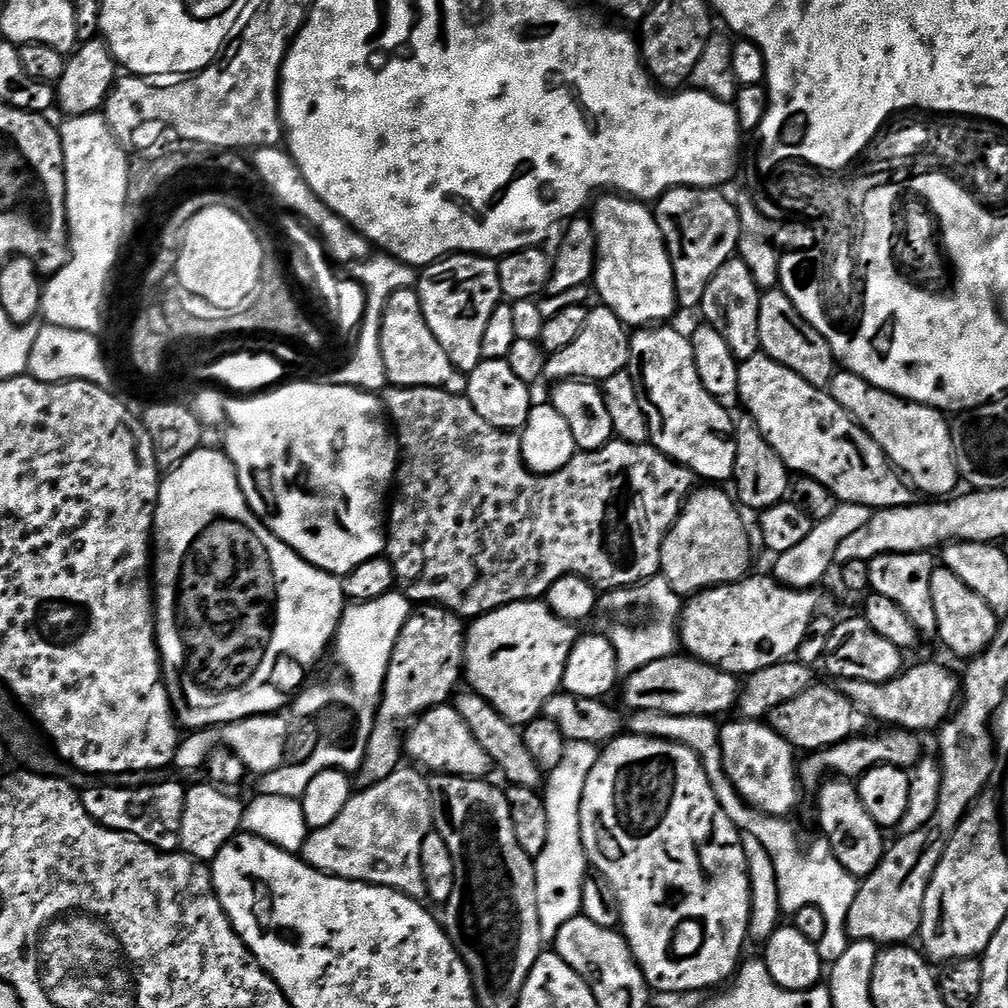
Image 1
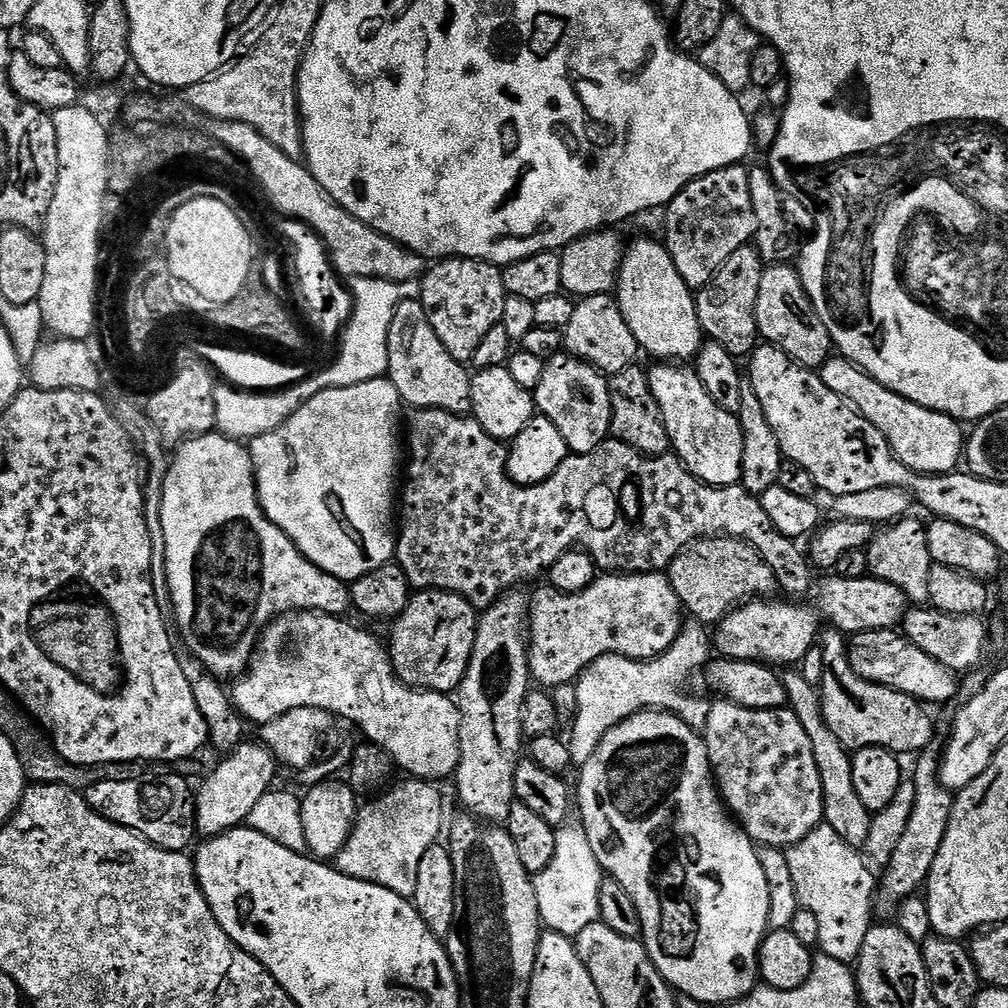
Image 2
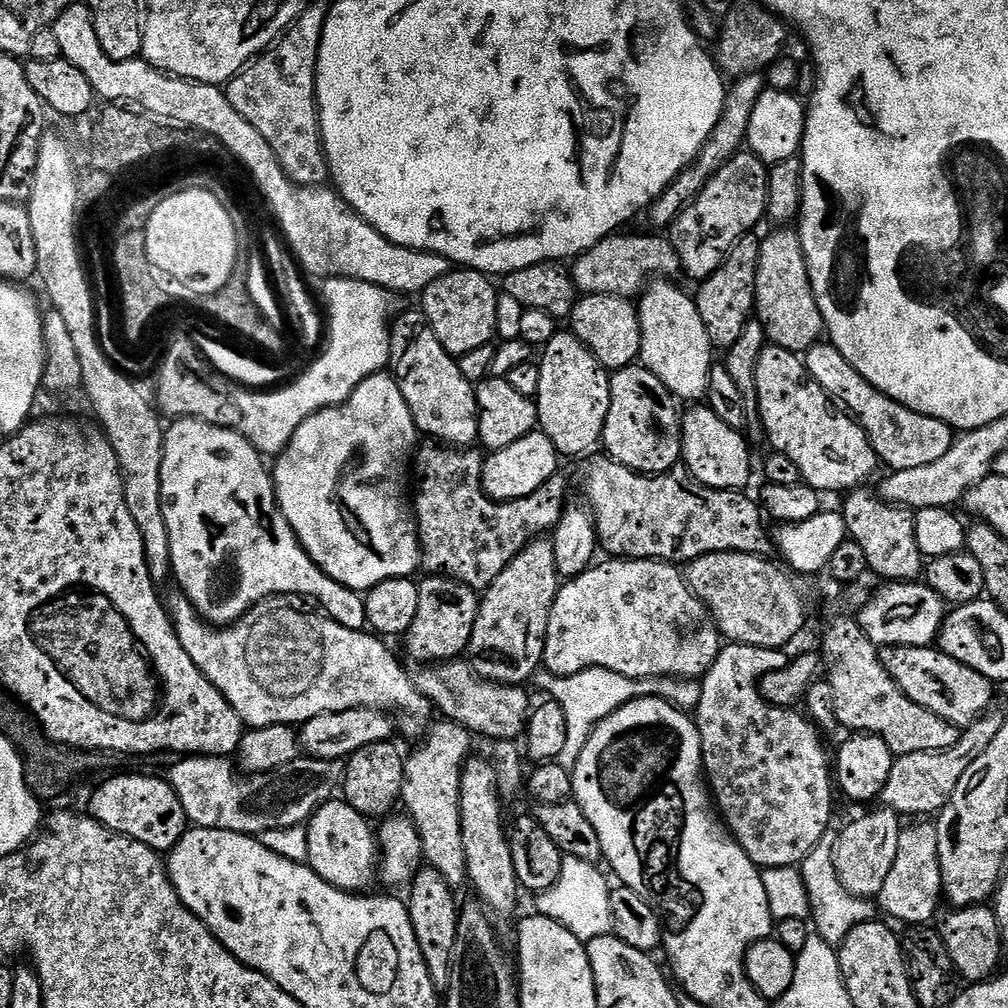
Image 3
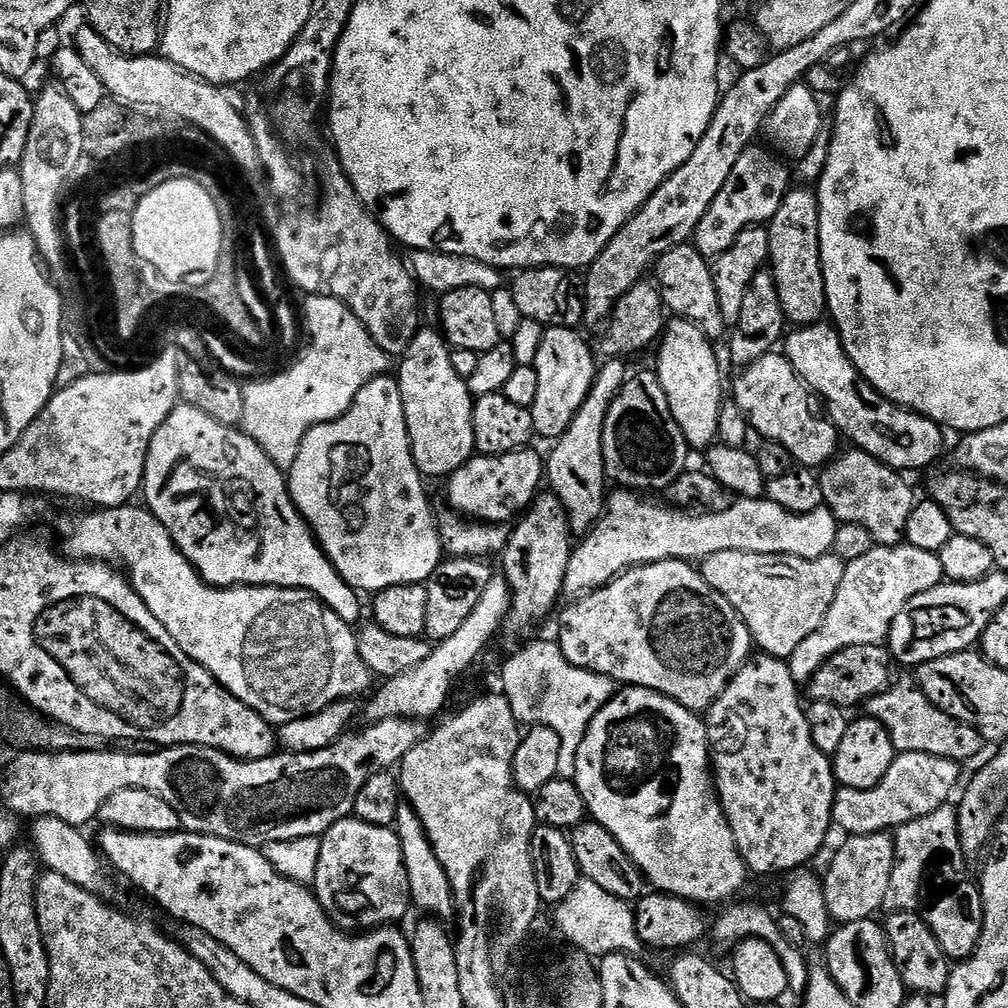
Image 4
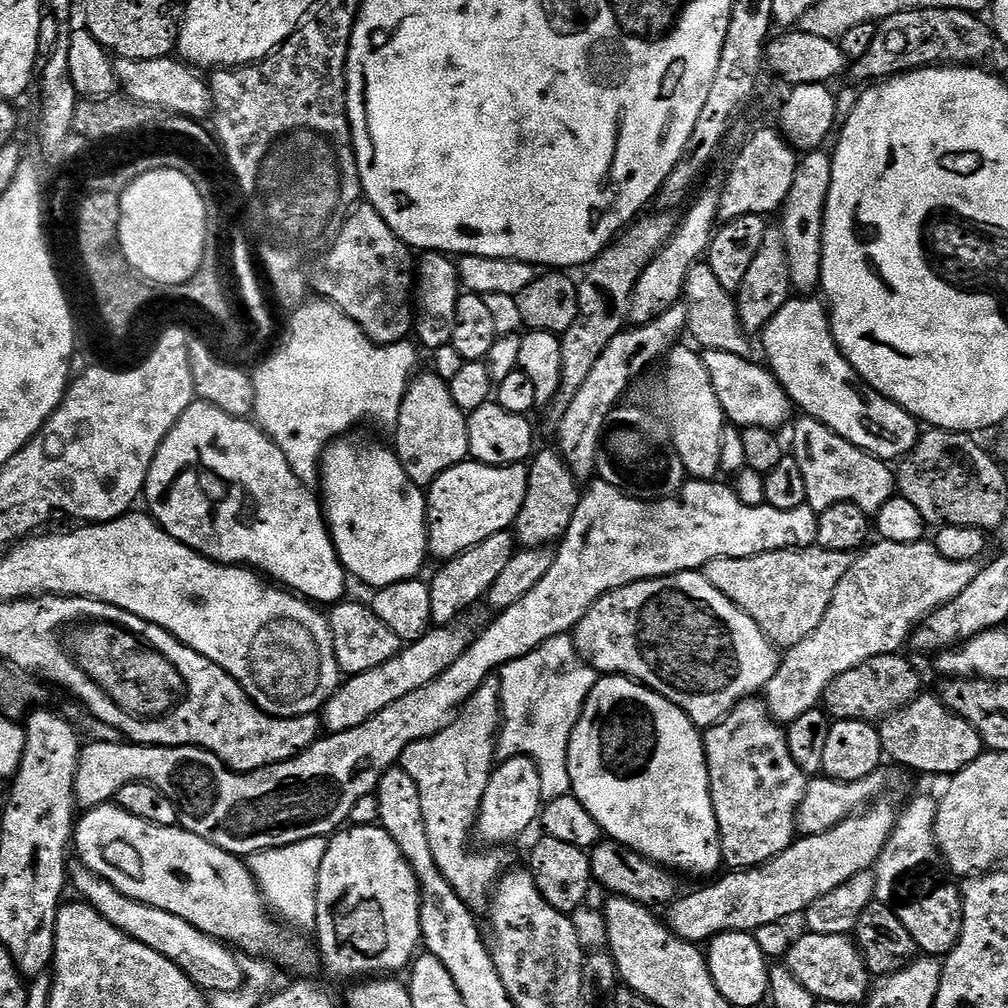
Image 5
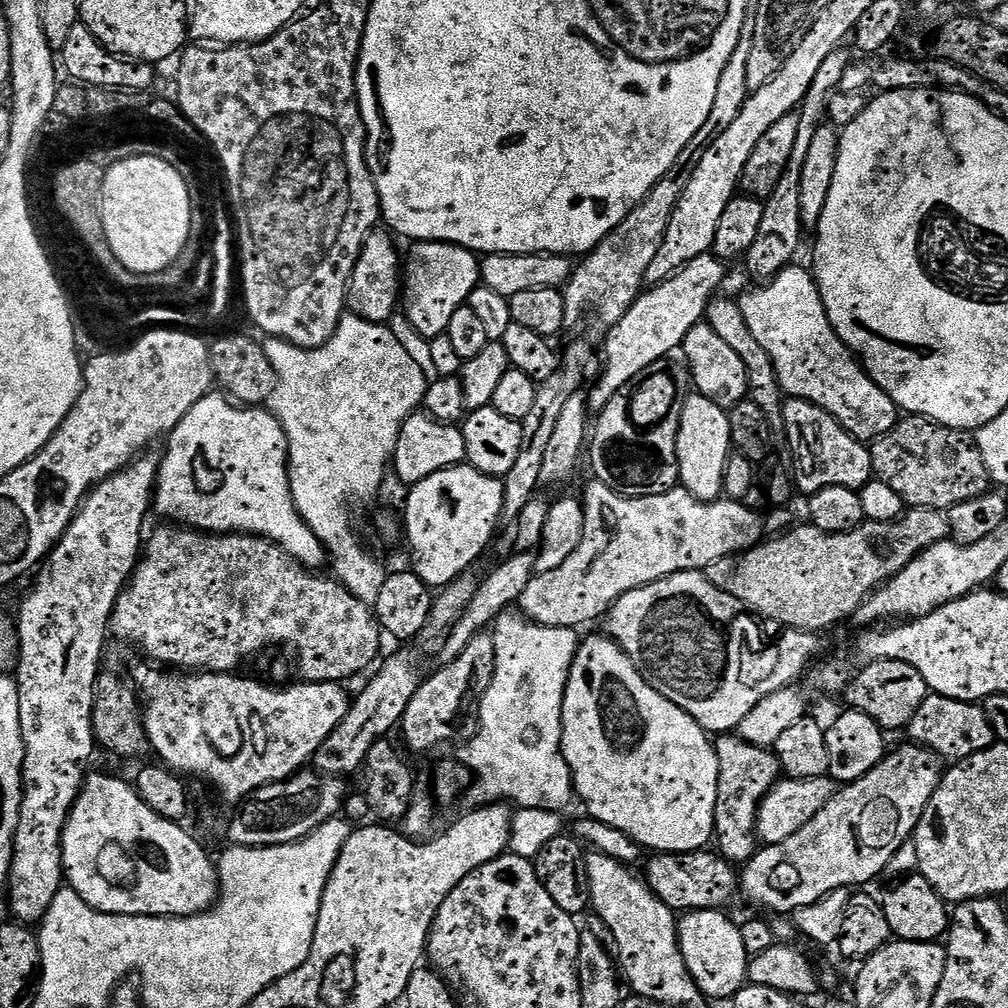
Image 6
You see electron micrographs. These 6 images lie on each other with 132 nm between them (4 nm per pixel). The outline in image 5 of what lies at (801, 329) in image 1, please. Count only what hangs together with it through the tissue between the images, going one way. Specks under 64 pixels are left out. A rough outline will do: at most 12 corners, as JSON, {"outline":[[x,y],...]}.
{"outline":[[827,151],[797,159],[778,213],[790,282],[820,288]]}

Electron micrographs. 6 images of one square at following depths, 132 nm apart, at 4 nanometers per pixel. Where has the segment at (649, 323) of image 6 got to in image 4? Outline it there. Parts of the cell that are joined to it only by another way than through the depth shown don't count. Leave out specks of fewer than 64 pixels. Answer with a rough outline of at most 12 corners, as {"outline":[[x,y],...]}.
{"outline":[[599,365],[546,456],[546,484],[583,538],[604,513],[602,430],[628,379]]}

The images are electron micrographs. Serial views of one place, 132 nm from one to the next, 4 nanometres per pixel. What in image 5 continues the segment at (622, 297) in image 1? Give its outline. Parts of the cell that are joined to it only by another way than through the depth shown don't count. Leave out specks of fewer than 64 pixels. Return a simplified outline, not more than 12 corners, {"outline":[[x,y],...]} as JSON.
{"outline":[[695,347],[666,357],[666,412],[685,473],[720,472],[726,421]]}

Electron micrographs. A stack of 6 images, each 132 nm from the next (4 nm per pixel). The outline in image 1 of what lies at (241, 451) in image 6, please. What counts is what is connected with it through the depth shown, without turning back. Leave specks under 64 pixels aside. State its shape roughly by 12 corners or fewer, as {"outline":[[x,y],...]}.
{"outline":[[202,446],[161,479],[156,647],[185,729],[283,713],[340,580]]}

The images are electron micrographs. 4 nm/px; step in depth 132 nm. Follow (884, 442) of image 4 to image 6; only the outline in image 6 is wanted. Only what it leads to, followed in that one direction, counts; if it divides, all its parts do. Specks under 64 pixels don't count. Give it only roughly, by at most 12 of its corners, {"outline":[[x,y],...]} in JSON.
{"outline":[[815,275],[738,300],[780,389],[875,442],[896,403],[838,338]]}

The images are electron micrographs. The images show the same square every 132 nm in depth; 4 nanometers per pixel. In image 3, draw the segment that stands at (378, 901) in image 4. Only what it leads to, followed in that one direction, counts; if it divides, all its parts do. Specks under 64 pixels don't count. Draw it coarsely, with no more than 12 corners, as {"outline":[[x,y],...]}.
{"outline":[[343,798],[308,821],[307,865],[363,893],[378,880],[378,836]]}

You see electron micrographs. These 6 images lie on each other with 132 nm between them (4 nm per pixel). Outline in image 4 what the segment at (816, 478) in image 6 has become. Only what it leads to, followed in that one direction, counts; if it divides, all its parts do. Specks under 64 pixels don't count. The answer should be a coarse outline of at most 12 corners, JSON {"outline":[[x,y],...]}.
{"outline":[[868,452],[819,473],[824,507],[873,545],[905,543],[918,496]]}

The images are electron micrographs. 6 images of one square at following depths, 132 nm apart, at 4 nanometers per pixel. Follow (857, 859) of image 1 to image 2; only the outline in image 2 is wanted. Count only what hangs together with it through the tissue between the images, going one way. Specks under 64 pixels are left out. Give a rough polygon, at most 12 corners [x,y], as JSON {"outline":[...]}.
{"outline":[[780,672],[787,707],[818,762],[823,823],[863,849],[873,813],[854,791],[852,756],[834,738],[817,685]]}

